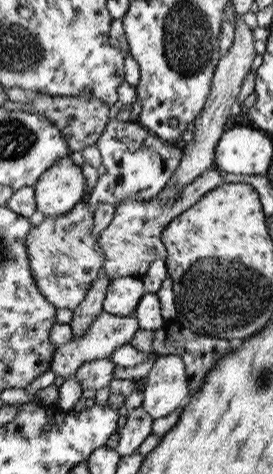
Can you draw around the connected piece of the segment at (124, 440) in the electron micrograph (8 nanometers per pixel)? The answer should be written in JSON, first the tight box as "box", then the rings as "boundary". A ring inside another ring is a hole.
{"box":[115,406,154,456],"boundary":[[[142,406],[129,410],[125,421],[121,424],[122,429],[119,431],[119,443],[115,451],[119,455],[128,456],[152,434],[154,417],[151,417]]]}

